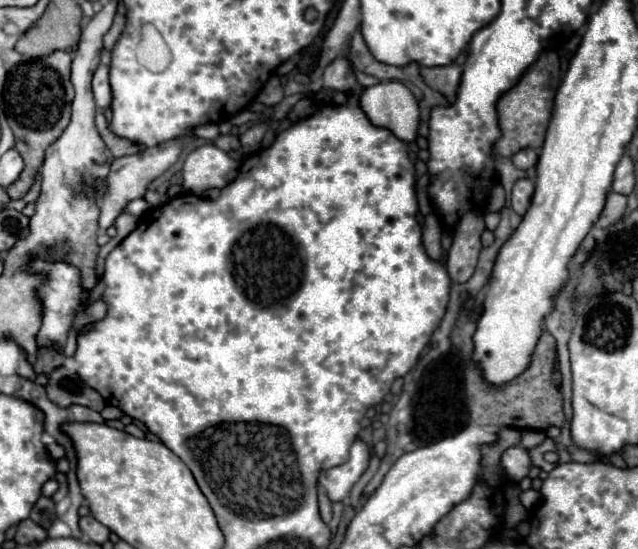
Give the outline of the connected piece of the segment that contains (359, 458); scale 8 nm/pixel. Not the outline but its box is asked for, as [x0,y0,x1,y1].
[320,439,370,501]

